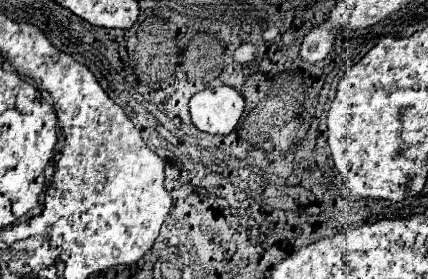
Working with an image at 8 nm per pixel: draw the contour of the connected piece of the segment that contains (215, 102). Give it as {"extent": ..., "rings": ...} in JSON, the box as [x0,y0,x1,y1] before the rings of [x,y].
{"extent":[189,86,243,136],"rings":[[[217,86],[197,92],[189,100],[189,114],[197,130],[213,136],[227,136],[237,126],[243,106],[243,96],[237,90]]]}

